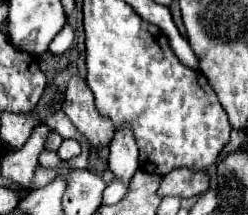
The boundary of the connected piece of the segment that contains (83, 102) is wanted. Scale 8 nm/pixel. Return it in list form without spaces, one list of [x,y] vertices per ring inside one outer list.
[[[74,74],[68,80],[60,110],[64,110],[64,114],[72,120],[78,132],[86,136],[86,140],[92,144],[94,150],[102,148],[104,144],[110,144],[110,138],[114,134],[114,124],[110,124],[112,120],[96,110],[94,94],[88,88],[84,76]]]

